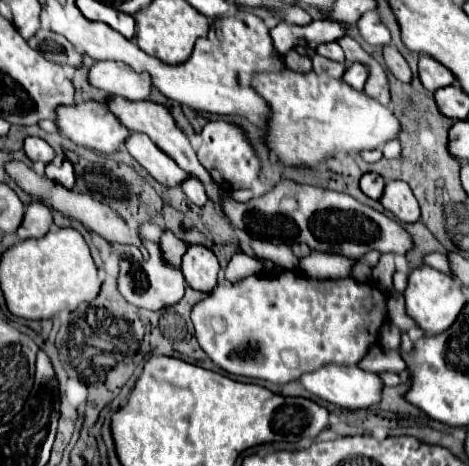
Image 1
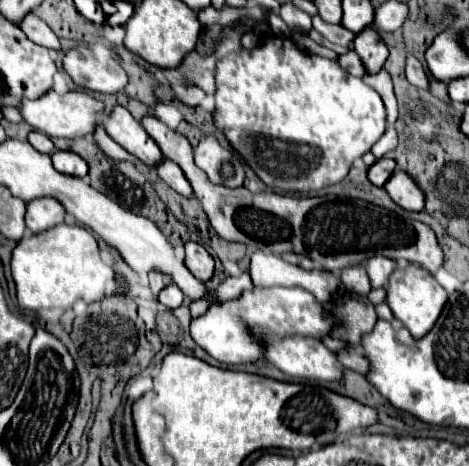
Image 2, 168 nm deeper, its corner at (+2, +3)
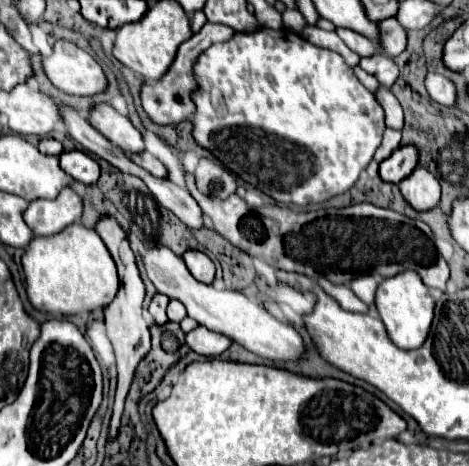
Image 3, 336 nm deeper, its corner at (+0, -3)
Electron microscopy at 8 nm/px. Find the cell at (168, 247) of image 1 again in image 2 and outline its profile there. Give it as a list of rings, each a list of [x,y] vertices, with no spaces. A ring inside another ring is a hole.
[[[150,273],[150,289],[154,297],[158,297],[158,293],[168,285],[170,285],[170,277],[162,277],[160,273]]]

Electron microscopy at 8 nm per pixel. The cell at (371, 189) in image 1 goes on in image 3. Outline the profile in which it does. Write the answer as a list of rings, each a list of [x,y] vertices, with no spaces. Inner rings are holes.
[[[412,145],[400,147],[380,163],[380,179],[384,179],[386,183],[400,183],[414,171],[416,163],[418,163],[416,149]]]

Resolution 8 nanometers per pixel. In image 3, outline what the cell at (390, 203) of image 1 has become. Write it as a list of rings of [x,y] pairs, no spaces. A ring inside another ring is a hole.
[[[416,167],[412,175],[400,181],[400,193],[404,201],[412,205],[414,211],[430,211],[440,201],[440,183],[438,179],[424,167]]]

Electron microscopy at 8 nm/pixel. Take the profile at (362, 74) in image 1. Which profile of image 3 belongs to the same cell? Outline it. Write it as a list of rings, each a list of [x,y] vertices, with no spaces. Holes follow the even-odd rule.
[[[394,17],[380,21],[378,49],[388,57],[396,57],[404,51],[404,47],[406,47],[406,31],[398,25],[398,21]]]

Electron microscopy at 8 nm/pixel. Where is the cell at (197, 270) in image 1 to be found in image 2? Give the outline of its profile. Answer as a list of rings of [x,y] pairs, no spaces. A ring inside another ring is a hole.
[[[194,241],[186,243],[186,265],[190,269],[190,273],[194,277],[198,277],[200,281],[210,281],[212,273],[214,273],[214,259],[212,255]]]

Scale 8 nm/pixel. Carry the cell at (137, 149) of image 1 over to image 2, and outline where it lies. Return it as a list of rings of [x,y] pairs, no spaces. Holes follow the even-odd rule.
[[[116,105],[102,125],[114,141],[118,141],[128,153],[132,153],[140,161],[146,161],[146,165],[154,167],[162,159],[160,147],[144,131],[140,121],[136,121],[122,105]]]

